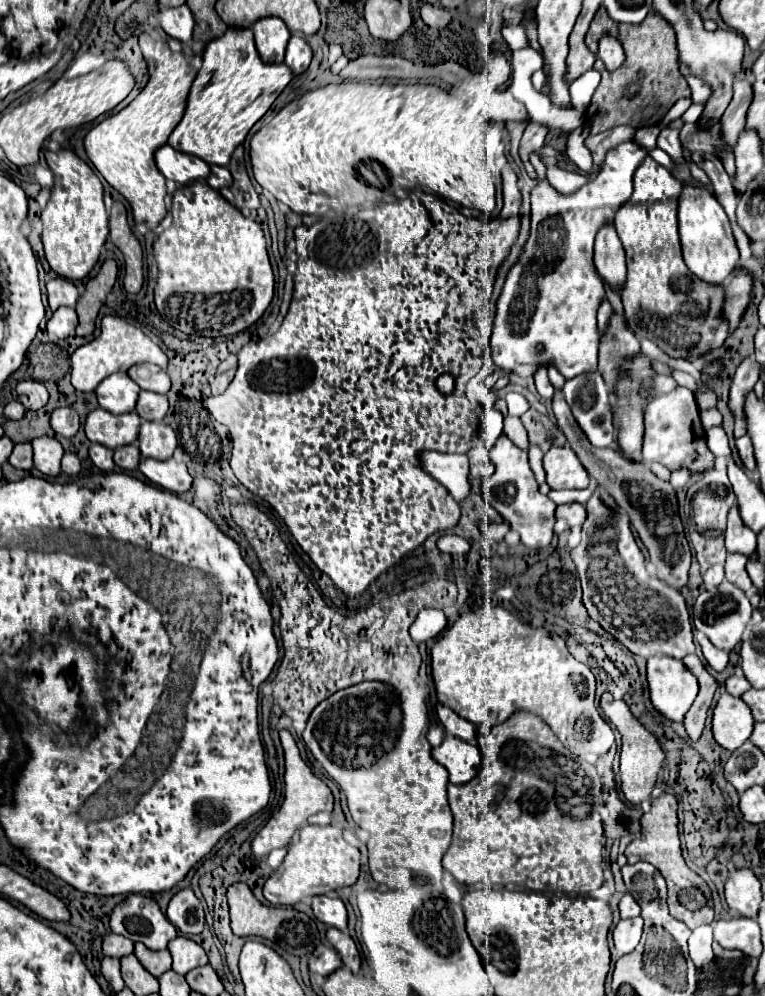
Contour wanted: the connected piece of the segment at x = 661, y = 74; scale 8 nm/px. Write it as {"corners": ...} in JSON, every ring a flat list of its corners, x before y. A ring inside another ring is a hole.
{"corners":[[601,6,585,36,585,42,591,52,597,52,599,38,605,34,605,30,623,42,627,60,615,72,607,72,601,60,595,62,595,70,601,72,601,82,593,94,591,106,585,112,587,122,591,124,591,134,599,134,621,124,631,124,633,128,639,128,639,124,653,124,653,120,657,124,679,98,691,98,689,84,679,74,679,50,675,42,675,30,659,12,651,12,651,16,643,20,643,24,623,24,611,20,607,10],[629,80,641,84,641,94,635,100,623,100,623,88]]}

